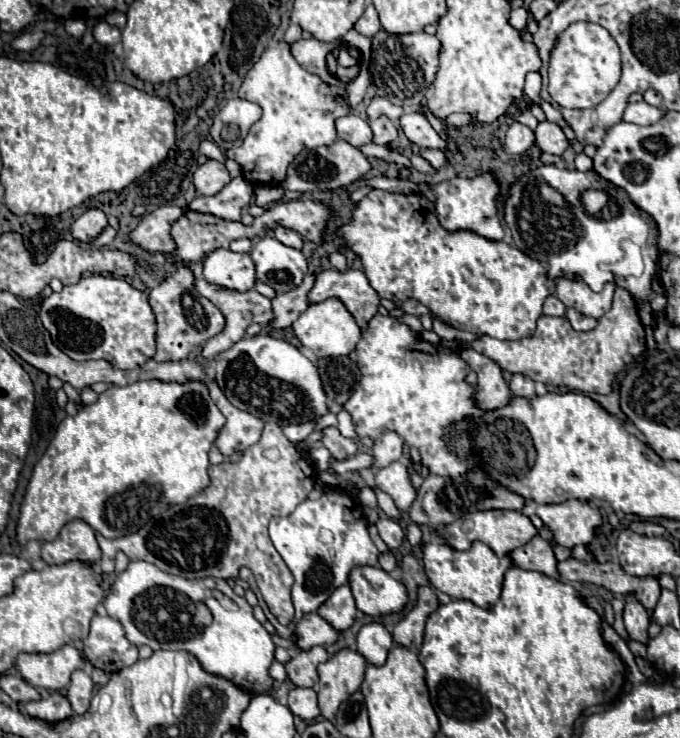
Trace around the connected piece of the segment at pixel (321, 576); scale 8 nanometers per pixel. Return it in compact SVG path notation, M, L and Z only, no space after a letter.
M326 489L316 501L302 501L288 517L272 517L268 531L276 551L294 575L292 603L296 615L292 627L278 629L278 635L288 641L294 641L294 625L302 615L316 611L336 587L348 583L350 569L360 565L378 565L380 551L368 535L360 501L348 497L348 493L340 493L340 489Z

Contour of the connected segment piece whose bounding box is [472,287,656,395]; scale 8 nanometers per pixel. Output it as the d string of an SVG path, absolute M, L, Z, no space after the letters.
M616 287L614 293L614 305L612 309L600 317L598 327L584 333L584 331L576 331L572 329L570 321L566 317L548 317L542 315L536 327L536 333L528 339L520 339L520 341L498 341L492 339L488 335L482 335L478 341L472 343L472 347L478 353L484 353L486 357L492 357L504 371L510 373L522 373L526 377L532 377L534 381L540 381L544 385L552 385L552 387L566 387L570 391L580 391L580 393L602 393L608 395L612 393L612 385L618 373L622 373L638 355L646 353L646 351L654 351L656 349L656 341L654 341L654 313L650 309L650 303L644 305L644 313L640 307L640 301L632 297L632 293L628 289Z

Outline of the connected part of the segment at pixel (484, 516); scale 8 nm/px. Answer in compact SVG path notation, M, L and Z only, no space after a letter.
M496 509L496 511L476 511L476 513L468 513L468 515L460 517L460 521L454 521L452 525L446 525L444 529L440 529L440 533L444 535L446 543L452 545L458 551L466 551L466 549L470 549L470 545L474 541L482 541L498 557L502 557L502 555L508 555L514 549L526 545L530 539L534 539L538 535L538 529L520 511L498 511Z

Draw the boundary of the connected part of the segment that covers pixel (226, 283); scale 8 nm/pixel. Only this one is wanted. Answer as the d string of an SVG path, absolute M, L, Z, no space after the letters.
M216 249L206 255L204 277L216 287L238 293L250 291L256 285L256 273L250 255L234 253L230 249Z

